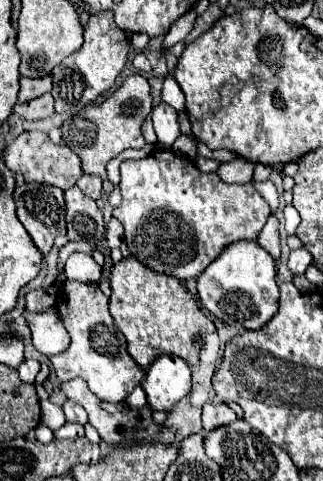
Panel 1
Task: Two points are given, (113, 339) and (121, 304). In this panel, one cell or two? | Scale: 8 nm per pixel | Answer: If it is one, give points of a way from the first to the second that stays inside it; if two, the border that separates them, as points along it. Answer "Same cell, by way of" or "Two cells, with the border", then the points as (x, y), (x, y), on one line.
Two cells, with the border (109, 298), (110, 315), (112, 315), (114, 323), (126, 338), (128, 353), (134, 359), (135, 364), (145, 370)

